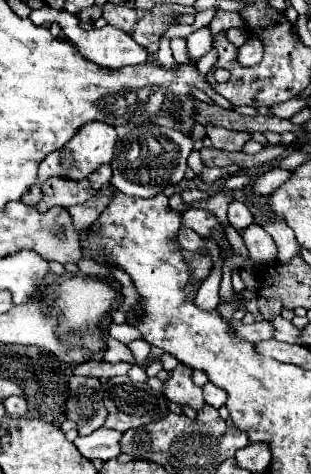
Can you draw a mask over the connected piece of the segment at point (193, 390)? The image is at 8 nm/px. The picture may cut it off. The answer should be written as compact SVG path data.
M178 364L172 372L170 372L170 380L164 382L164 394L168 400L176 402L176 404L188 404L194 410L200 410L204 406L204 398L202 398L202 388L198 388L192 378L190 378L192 370L184 364Z

